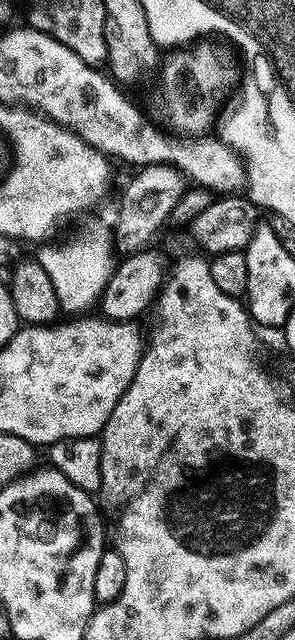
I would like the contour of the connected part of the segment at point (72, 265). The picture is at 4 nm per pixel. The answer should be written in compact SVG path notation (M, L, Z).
M94 232L91 236L82 236L79 240L74 240L71 244L62 244L59 248L46 248L50 246L42 246L36 259L40 266L44 266L44 270L48 270L48 278L52 278L52 287L56 289L56 298L58 299L58 307L66 314L82 314L99 303L102 298L102 291L106 289L106 283L110 280L116 267L116 254L112 249L112 240L109 235L106 236L102 232Z

